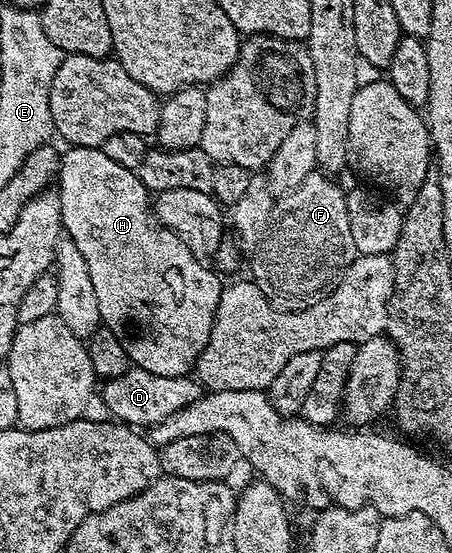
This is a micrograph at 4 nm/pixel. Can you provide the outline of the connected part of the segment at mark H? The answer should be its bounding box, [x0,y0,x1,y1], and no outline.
[58,146,222,376]

